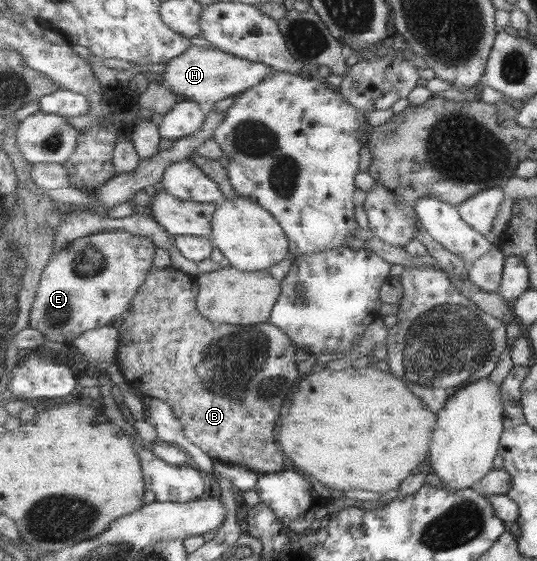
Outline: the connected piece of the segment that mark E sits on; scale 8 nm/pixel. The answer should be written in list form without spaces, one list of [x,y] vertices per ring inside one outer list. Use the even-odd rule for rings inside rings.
[[[121,229],[104,230],[70,242],[66,248],[53,253],[44,270],[32,311],[31,326],[42,332],[48,340],[69,344],[89,330],[109,326],[117,317],[127,312],[138,290],[145,284],[153,266],[157,245],[148,237]]]

